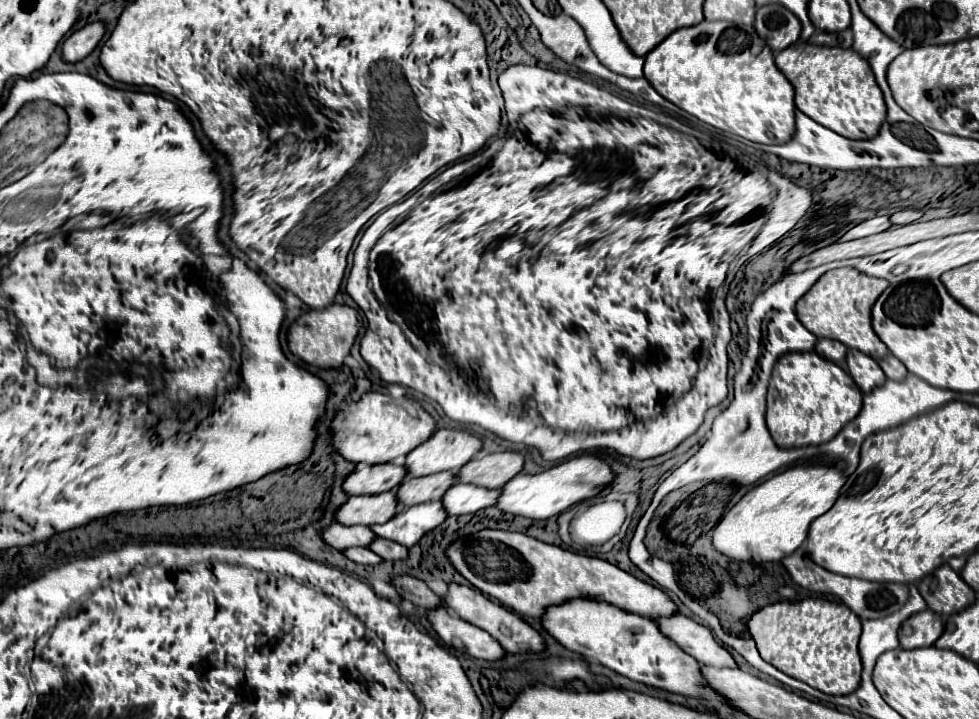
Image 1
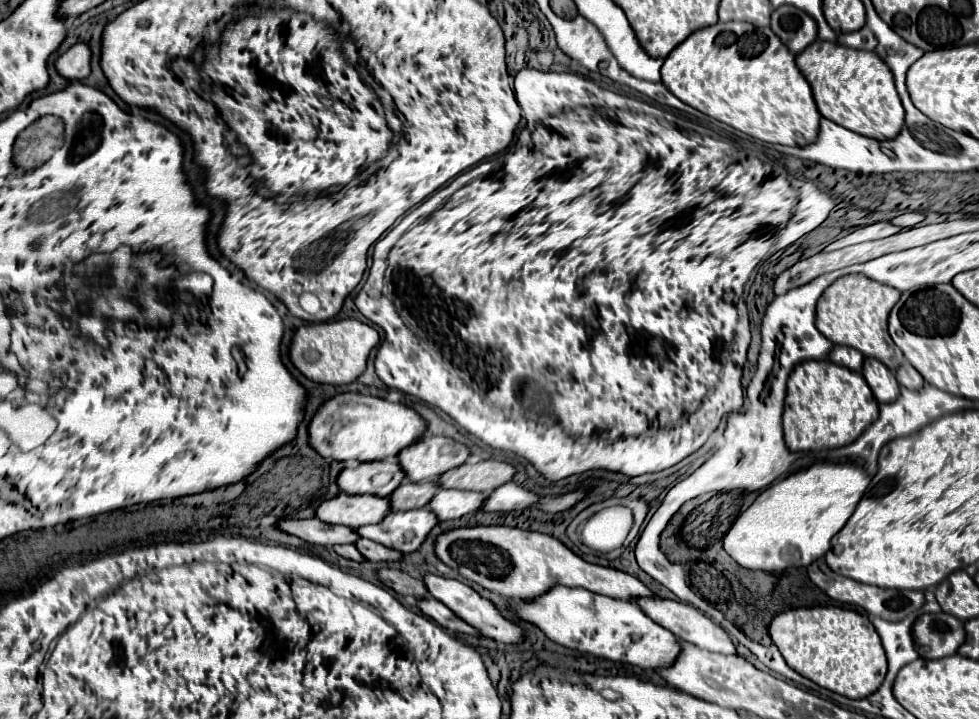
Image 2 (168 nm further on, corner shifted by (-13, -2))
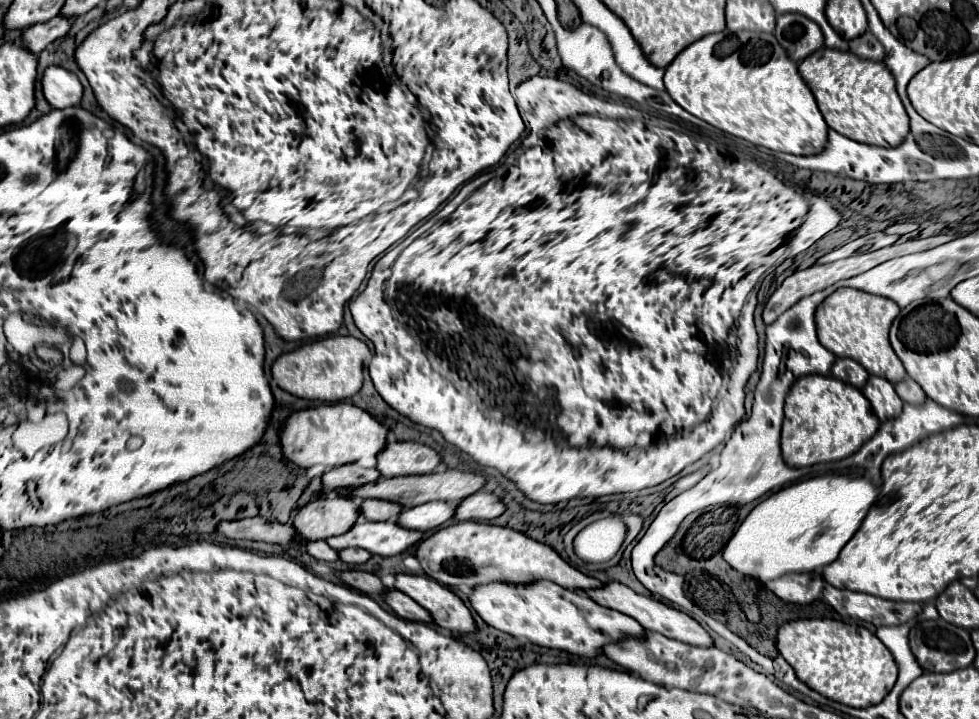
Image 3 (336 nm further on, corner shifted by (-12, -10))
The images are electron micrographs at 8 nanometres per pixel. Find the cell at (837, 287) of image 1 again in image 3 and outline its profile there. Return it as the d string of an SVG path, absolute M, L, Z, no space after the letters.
M838 288L816 308L816 330L818 340L824 348L842 358L860 362L870 374L878 374L890 382L900 382L906 370L900 358L894 354L888 342L888 330L900 308L896 302L884 296L874 296L854 288Z

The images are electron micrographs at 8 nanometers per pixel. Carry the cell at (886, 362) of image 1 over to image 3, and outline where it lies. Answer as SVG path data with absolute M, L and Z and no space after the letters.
M906 376L904 380L900 380L894 388L896 388L898 396L900 396L904 402L908 402L908 404L922 404L922 402L926 400L926 394L924 394L924 390L920 388L920 384L916 384L910 376Z

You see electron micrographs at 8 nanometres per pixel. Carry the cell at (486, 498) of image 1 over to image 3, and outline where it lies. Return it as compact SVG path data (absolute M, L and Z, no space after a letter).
M426 502L414 508L406 508L398 520L402 520L402 526L410 526L412 530L432 530L454 518L456 508L458 504L452 502Z

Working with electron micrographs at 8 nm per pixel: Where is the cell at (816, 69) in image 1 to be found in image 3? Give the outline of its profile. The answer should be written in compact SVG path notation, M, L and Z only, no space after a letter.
M820 48L798 66L812 90L826 124L838 134L872 146L898 146L908 134L908 114L896 94L894 76L882 62L862 60L856 54Z

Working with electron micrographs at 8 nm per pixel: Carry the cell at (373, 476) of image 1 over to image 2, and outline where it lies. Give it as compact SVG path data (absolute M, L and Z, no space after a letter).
M379 460L341 470L337 486L347 494L377 494L385 498L401 484L403 476L397 460Z

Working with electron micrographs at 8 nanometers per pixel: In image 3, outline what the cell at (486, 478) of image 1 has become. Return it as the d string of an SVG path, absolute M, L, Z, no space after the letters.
M446 470L446 472L436 472L436 474L424 474L424 476L402 476L402 478L394 478L394 480L386 480L382 478L382 482L378 482L376 486L366 486L366 490L340 490L336 494L348 496L348 498L382 498L382 500L390 500L390 502L400 502L404 508L412 508L424 502L432 502L432 500L444 500L444 502L460 502L476 492L480 492L486 486L486 478L482 474L474 474L474 472L458 472L458 470Z

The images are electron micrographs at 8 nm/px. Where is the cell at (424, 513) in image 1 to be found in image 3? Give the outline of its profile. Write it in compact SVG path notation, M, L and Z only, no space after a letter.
M362 518L362 522L354 526L354 530L328 538L326 542L334 550L344 550L354 546L354 548L364 548L370 554L378 556L398 556L408 548L412 548L416 542L420 542L422 536L424 532L408 530L398 522L370 522Z

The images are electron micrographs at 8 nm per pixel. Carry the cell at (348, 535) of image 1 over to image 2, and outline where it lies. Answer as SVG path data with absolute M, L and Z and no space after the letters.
M315 518L309 520L283 520L279 522L279 530L297 536L309 544L321 544L321 546L335 546L335 544L353 544L359 536L353 528L347 526L331 526L323 524Z

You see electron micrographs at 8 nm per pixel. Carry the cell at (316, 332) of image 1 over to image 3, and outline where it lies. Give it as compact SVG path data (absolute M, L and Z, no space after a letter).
M326 336L278 356L272 364L272 378L282 390L298 398L340 402L354 396L362 388L362 368L368 354L370 350L366 342L354 336Z

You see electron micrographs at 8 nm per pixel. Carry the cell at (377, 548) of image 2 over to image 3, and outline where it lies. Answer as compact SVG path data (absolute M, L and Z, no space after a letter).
M348 548L348 550L340 550L338 554L340 554L340 560L346 564L364 564L372 558L372 554L362 548Z

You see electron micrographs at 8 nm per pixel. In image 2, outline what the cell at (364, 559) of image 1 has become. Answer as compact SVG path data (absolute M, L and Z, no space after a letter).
M343 544L343 546L333 546L333 550L343 556L343 558L349 558L349 560L355 560L355 562L363 562L365 558L359 554L359 550L353 546L353 544Z

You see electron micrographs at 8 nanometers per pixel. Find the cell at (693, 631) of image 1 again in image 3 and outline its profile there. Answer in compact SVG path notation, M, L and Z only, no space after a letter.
M610 582L606 584L604 588L596 588L596 590L588 590L586 592L590 598L594 598L594 602L606 606L606 608L612 608L612 610L618 610L622 614L628 614L632 616L634 620L638 620L648 632L658 632L658 634L664 634L668 638L674 638L674 640L680 640L680 642L686 642L686 644L692 644L692 646L714 646L714 640L712 636L692 618L688 616L686 612L678 610L678 608L672 608L672 606L666 606L658 600L652 600L648 596L642 596L642 594L636 594L634 590L630 590L628 586L620 584L620 582Z

